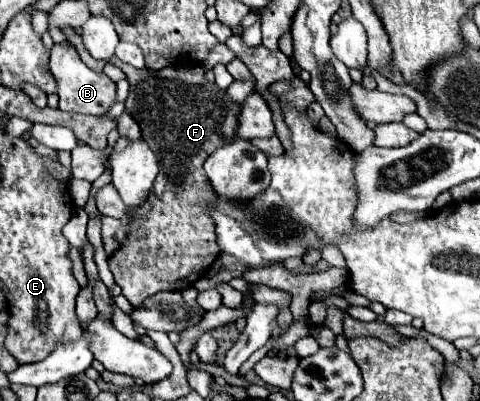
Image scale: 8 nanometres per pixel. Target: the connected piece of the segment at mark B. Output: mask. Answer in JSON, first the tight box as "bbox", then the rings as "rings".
{"bbox":[51,42,115,116],"rings":[[[71,42],[55,44],[51,48],[51,72],[57,80],[59,110],[101,116],[115,102],[115,84],[107,78],[107,74],[103,74],[103,72],[99,74],[99,72],[93,72],[91,68],[87,68]]]}

